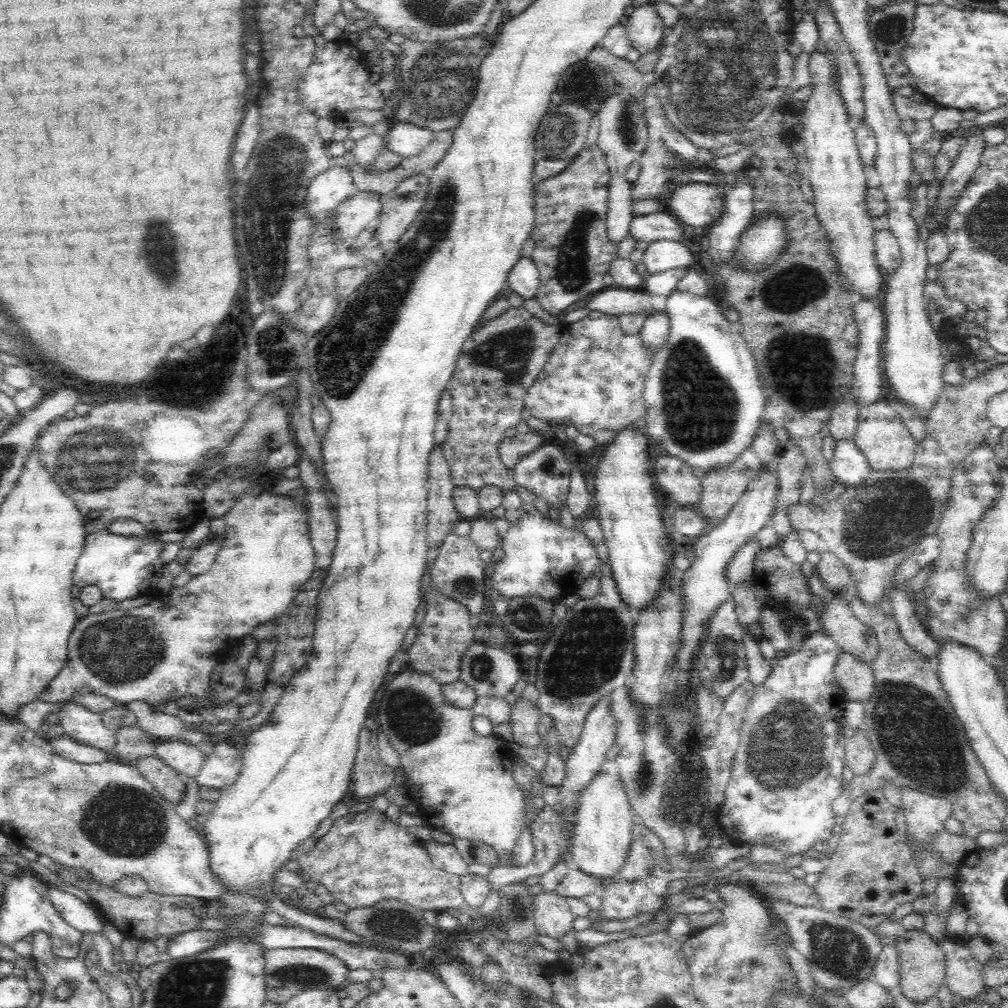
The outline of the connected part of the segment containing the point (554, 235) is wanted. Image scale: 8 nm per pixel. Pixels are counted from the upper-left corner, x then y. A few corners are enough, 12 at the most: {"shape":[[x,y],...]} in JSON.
{"shape":[[597,144],[535,184],[552,316],[607,288],[610,171]]}

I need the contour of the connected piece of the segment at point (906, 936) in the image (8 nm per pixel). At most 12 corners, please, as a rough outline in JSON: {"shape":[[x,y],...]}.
{"shape":[[923,930],[896,939],[901,993],[935,998],[945,955]]}

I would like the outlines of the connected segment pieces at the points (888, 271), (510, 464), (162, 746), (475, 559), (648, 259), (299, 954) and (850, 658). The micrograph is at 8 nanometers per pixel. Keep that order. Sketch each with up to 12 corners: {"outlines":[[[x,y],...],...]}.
{"outlines":[[[875,232],[875,262],[885,277],[900,268],[898,239]],[[532,430],[513,432],[499,446],[506,469],[543,444]],[[180,740],[158,741],[155,755],[184,778],[207,758]],[[450,533],[431,566],[430,590],[484,608],[485,558]],[[680,241],[652,242],[644,251],[649,276],[695,266]],[[315,948],[266,949],[265,983],[338,990],[350,969]],[[841,652],[833,676],[846,701],[870,701],[870,665]]]}

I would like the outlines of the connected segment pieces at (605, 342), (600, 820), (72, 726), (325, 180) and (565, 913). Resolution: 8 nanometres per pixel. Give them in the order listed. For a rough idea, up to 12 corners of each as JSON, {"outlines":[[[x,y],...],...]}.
{"outlines":[[[619,316],[563,327],[525,409],[578,432],[646,414],[653,356]],[[600,770],[574,813],[580,872],[612,882],[631,847],[621,777]],[[80,704],[57,715],[66,737],[106,753],[115,732]],[[348,168],[310,183],[304,211],[315,219],[358,192]],[[556,892],[533,895],[537,934],[558,938],[575,916]]]}

